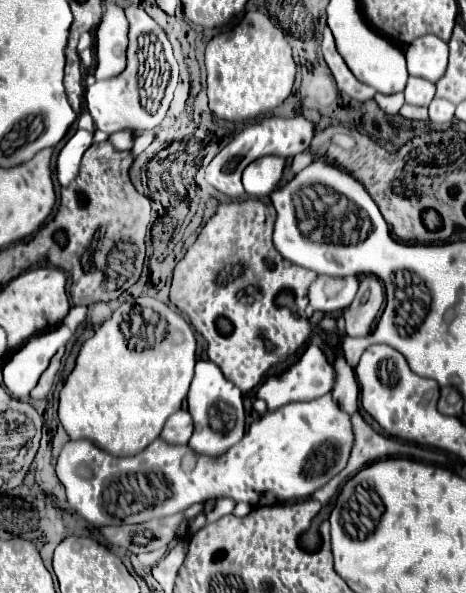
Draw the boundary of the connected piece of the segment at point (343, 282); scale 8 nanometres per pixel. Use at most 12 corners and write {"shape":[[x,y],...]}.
{"shape":[[318,275],[308,289],[322,313],[346,309],[358,289],[356,277]]}

